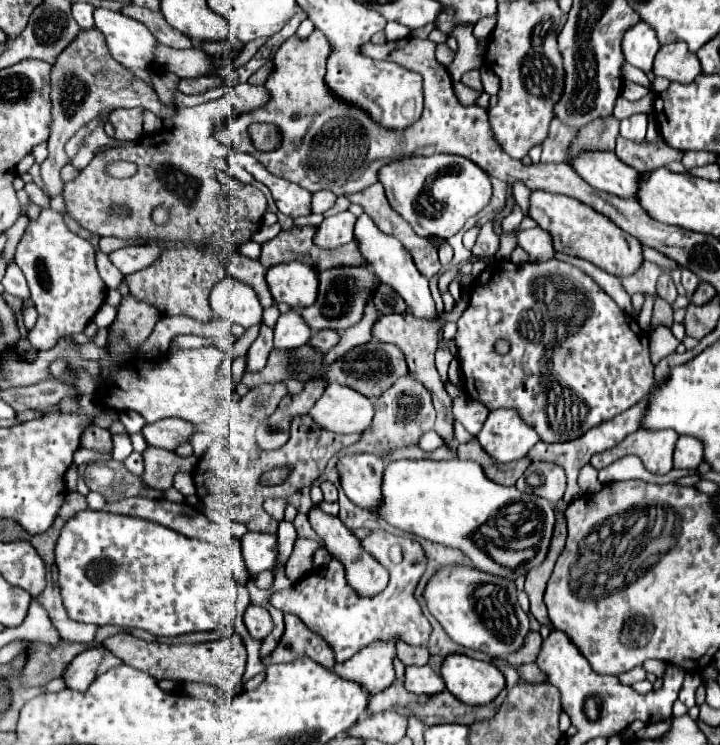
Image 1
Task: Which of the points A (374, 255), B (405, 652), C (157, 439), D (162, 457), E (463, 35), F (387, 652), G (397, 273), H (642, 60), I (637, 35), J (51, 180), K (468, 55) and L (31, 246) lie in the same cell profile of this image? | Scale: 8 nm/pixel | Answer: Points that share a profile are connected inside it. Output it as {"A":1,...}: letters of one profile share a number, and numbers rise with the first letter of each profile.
{"A":1,"B":2,"C":3,"D":4,"E":5,"F":6,"G":1,"H":7,"I":7,"J":8,"K":5,"L":9}

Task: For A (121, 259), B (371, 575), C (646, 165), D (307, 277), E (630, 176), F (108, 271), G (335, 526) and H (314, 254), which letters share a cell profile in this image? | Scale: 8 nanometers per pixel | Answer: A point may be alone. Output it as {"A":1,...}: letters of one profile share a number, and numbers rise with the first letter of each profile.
{"A":1,"B":2,"C":3,"D":4,"E":5,"F":6,"G":2,"H":7}

